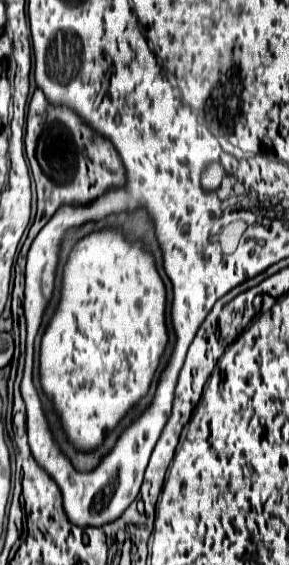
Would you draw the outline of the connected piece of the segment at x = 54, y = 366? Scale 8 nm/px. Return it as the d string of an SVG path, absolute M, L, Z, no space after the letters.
M119 229L95 231L81 239L65 265L61 303L41 341L41 387L61 415L67 437L81 451L101 445L105 435L149 391L165 345L165 285L153 257L143 251L141 243L127 243Z

